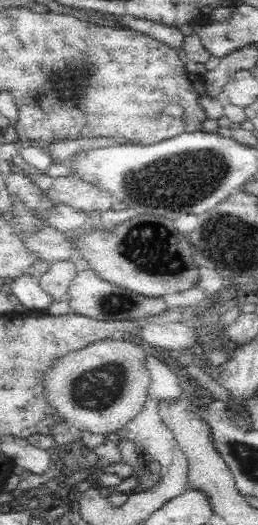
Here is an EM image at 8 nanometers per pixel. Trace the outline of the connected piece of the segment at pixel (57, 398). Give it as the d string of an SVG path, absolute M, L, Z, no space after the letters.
M103 339L87 347L66 353L58 357L43 374L43 395L49 405L55 409L59 418L69 423L73 428L92 434L105 435L119 433L145 405L146 389L150 377L143 364L146 352L136 340Z

